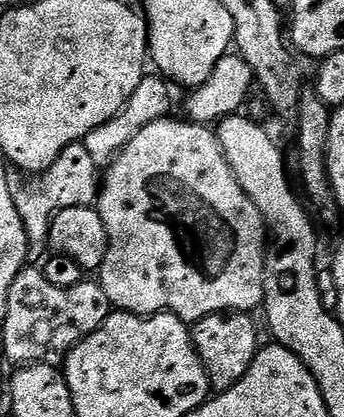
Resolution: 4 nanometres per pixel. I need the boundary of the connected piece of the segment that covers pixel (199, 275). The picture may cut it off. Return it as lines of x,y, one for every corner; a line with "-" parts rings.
176,117
161,118
158,122
147,124
147,128
143,128
143,132
139,132
139,136
135,136
135,140
131,140
124,148
117,153
117,157
112,162
108,163
106,172
103,174
103,181
99,186
99,197
95,203
95,209
100,212
103,224
107,228
107,236
109,237
109,247
107,248
107,256
99,271
99,281
103,292
107,292
107,300
110,307
116,308
118,311
126,314
139,314
148,316
150,314
170,313
177,315
182,322
192,324
198,322
200,318
206,318
208,314
219,314
222,312
250,312
256,306
262,305
265,300
265,255
267,253
267,231
265,222
261,218
261,213
255,208
255,204
251,204
251,200
243,192
243,188
239,188
239,180
235,180
235,176
231,172
231,168
227,164
227,160
223,156
223,148
219,144
216,133
208,125
190,122
188,120
180,120
176,122

